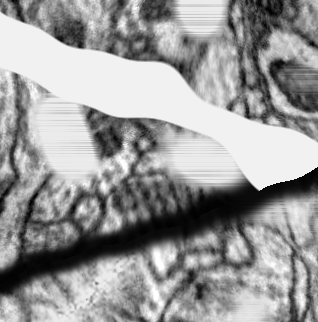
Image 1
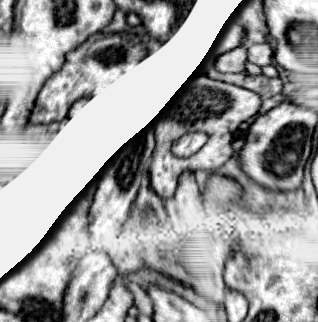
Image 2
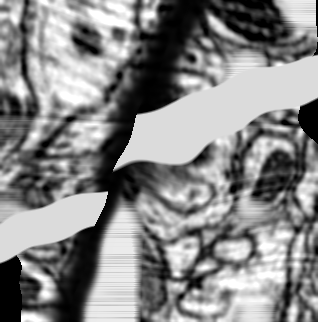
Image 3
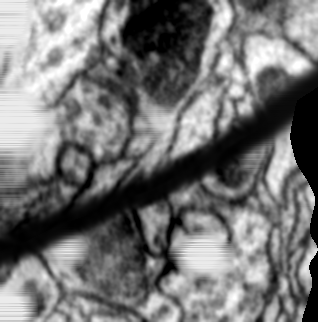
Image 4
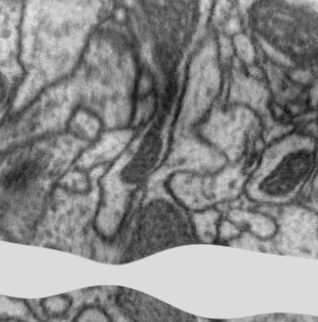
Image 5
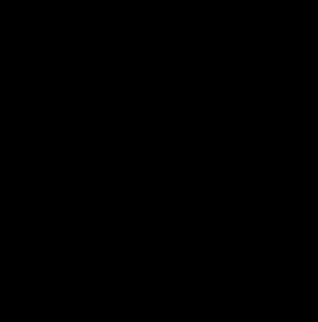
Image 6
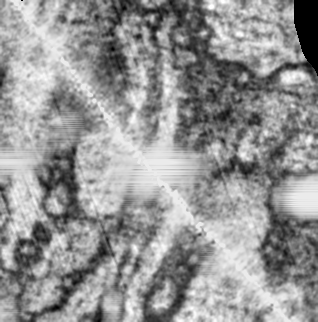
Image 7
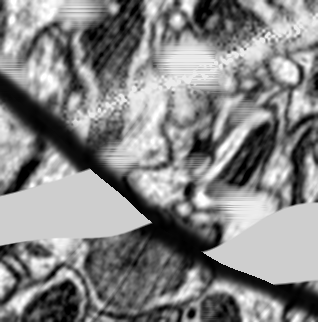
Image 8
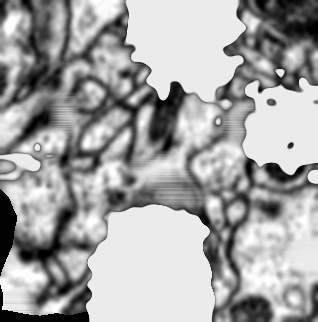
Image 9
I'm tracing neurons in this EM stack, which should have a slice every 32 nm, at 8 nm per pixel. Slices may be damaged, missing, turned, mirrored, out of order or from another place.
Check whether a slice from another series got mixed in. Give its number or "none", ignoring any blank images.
7

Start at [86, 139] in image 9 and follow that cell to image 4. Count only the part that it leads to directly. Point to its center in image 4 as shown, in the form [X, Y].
[103, 181]

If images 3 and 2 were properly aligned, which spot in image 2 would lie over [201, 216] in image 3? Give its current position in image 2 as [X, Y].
[194, 160]

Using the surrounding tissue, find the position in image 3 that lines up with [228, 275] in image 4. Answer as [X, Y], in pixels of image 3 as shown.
[247, 283]

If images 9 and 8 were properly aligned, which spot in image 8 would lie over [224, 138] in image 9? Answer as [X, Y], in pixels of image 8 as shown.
[162, 164]

